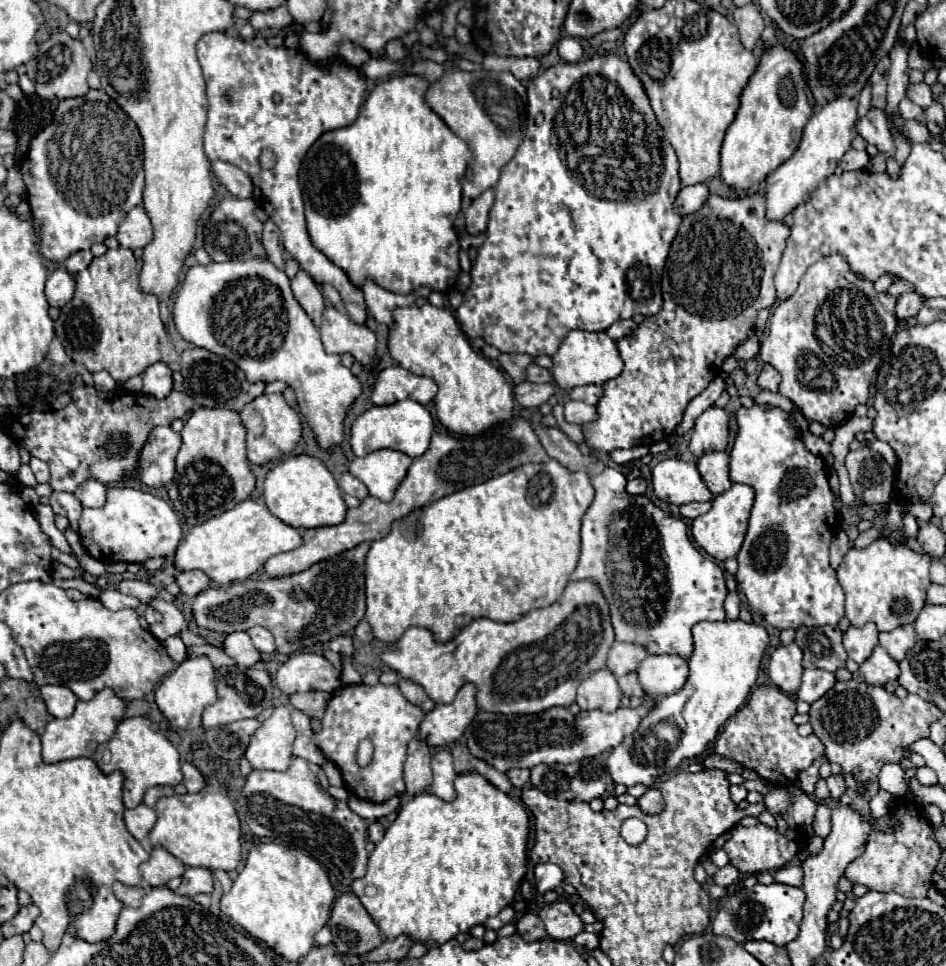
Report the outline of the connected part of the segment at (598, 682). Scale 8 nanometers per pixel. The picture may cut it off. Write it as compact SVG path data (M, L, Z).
M603 668L603 670L597 670L595 674L591 674L589 678L585 678L579 688L577 688L577 704L581 710L603 710L603 712L615 712L619 706L621 706L621 690L617 686L617 680L615 676L611 674L611 670Z

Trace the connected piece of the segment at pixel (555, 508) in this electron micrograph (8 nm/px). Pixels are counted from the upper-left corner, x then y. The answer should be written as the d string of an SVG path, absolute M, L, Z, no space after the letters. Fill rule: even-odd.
M549 460L545 464L525 464L519 466L503 476L491 478L483 484L475 484L469 486L465 490L453 492L449 496L443 496L441 500L435 500L419 510L413 510L409 516L395 520L389 528L389 534L383 536L381 540L371 542L371 548L367 552L365 558L365 596L367 596L367 622L373 628L373 636L385 643L395 643L409 626L421 626L421 628L429 628L435 638L439 642L447 642L451 640L465 624L469 624L473 618L485 616L497 622L515 622L519 618L523 618L523 614L527 614L529 610L535 608L543 608L553 604L565 590L569 576L573 574L577 560L579 560L579 528L581 528L581 518L585 514L585 510L589 508L589 504L593 502L593 486L591 480L585 472L569 472L567 468L563 468L557 460Z

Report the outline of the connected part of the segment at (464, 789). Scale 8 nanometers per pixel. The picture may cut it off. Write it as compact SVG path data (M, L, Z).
M475 772L459 774L455 790L457 798L453 802L443 802L431 792L421 792L401 806L397 820L387 828L383 840L369 856L367 874L351 886L387 940L405 932L417 942L441 946L459 932L485 924L487 918L497 916L513 902L527 864L529 816L525 808Z

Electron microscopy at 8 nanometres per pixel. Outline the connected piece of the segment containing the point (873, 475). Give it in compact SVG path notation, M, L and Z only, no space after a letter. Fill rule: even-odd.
M863 446L847 454L845 466L861 504L887 504L891 500L895 472L881 454L873 452L869 446Z

